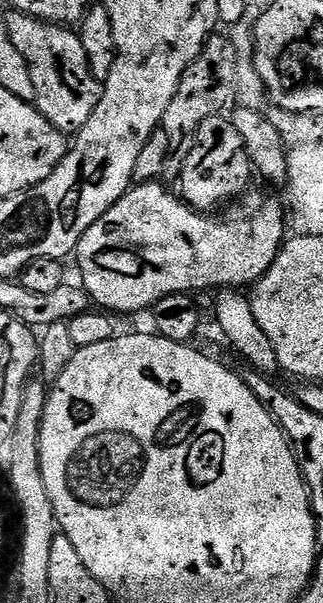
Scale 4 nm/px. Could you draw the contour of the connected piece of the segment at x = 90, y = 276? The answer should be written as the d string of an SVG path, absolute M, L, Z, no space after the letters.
M158 180L143 182L127 190L126 195L115 206L108 208L108 212L104 212L104 216L100 216L100 220L96 220L96 224L92 224L92 228L88 228L88 232L84 232L84 236L78 241L76 259L78 258L78 270L82 273L80 285L90 295L91 303L95 307L107 312L113 312L115 315L138 314L141 310L149 311L158 301L162 301L165 297L172 296L174 293L190 294L191 292L197 292L196 290L211 290L211 292L214 292L219 288L253 287L255 282L260 281L265 276L268 268L272 268L272 264L276 260L279 250L282 249L282 243L288 234L288 218L284 213L283 203L281 206L276 199L269 198L266 194L251 193L249 196L235 201L229 207L229 210L231 209L230 219L225 222L222 218L214 218L218 216L207 216L205 213L195 210L193 206L187 206L185 201L177 193L174 193L175 195L169 194L161 186L162 184Z

